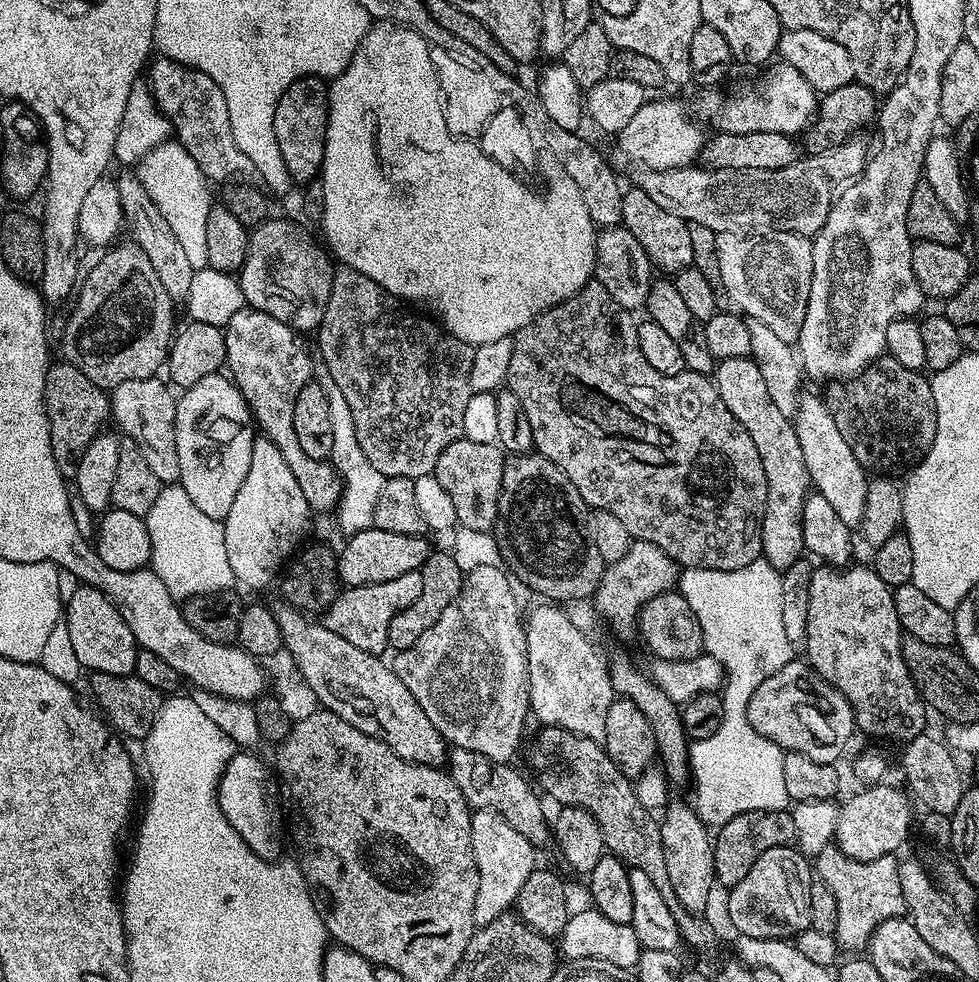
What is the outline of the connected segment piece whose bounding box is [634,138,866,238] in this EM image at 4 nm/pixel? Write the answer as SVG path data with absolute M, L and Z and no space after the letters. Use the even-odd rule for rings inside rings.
M849 138L825 152L801 155L790 166L778 170L730 170L707 166L671 168L661 172L644 170L634 184L650 194L662 210L678 214L678 218L688 221L689 225L701 224L712 234L796 232L799 236L812 238L826 222L828 209L834 203L834 189L864 171L866 151L863 142L856 139L860 138Z

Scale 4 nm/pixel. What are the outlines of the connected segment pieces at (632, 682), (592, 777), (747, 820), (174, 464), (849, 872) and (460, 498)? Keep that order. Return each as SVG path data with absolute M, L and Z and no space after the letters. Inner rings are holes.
M628 660L611 661L610 671L612 673L612 690L617 697L634 702L642 714L646 714L646 722L650 722L650 730L654 730L656 739L656 751L659 759L664 759L662 768L669 777L680 780L689 775L690 765L688 763L688 749L690 741L684 733L680 708L666 694L662 694L660 687L652 681L651 675L639 672Z
M547 726L541 727L531 740L528 764L536 771L535 783L542 792L544 787L543 795L553 796L557 805L579 806L587 810L602 830L605 849L623 860L629 869L642 870L654 886L668 892L670 874L666 874L666 858L657 817L652 817L655 815L637 798L633 781L620 772L618 766L614 766L603 743L570 730Z
M750 811L732 818L717 829L713 841L715 881L730 890L746 878L750 867L766 852L776 847L787 847L796 836L794 822L789 811Z
M159 375L134 378L111 389L110 416L114 424L116 420L115 427L138 446L142 458L146 458L146 463L150 465L154 478L158 478L161 485L175 485L180 479L178 446L174 438L178 396L163 379L160 379Z
M830 843L826 850L822 850L822 854L815 856L814 872L819 883L826 885L838 902L838 922L834 935L841 949L867 949L872 931L879 924L895 916L905 915L898 860L895 855L873 860L855 860L842 854L842 850L835 843Z
M465 438L450 442L450 446L438 454L434 475L454 502L459 527L487 532L495 525L505 459L505 453L495 443L472 442Z

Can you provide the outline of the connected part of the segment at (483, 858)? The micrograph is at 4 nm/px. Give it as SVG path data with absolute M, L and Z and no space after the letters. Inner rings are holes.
M473 811L470 826L472 853L478 866L478 898L474 898L476 924L489 924L494 918L505 915L515 905L522 884L537 867L537 849L506 818L497 812Z

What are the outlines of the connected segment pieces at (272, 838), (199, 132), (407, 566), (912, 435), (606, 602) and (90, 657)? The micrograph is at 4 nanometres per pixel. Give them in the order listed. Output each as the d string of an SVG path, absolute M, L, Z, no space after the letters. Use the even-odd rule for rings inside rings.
M240 750L232 757L232 761L224 768L220 776L220 784L216 788L216 801L220 803L222 814L234 826L236 833L243 838L251 852L257 852L266 861L273 861L280 852L280 812L276 809L276 792L272 789L272 780L264 769L264 764L251 751Z
M167 55L158 56L151 61L146 79L157 107L172 121L175 139L190 152L209 182L224 180L255 185L261 179L260 171L256 169L256 161L246 158L246 154L238 150L238 142L234 142L230 110L226 110L226 94L222 94L220 84L201 69L190 68Z
M375 526L361 532L353 532L347 537L344 549L339 549L337 574L341 585L357 588L374 582L390 582L390 578L399 578L402 574L419 572L426 558L433 552L433 545L428 545L429 537L421 534L390 534Z
M885 354L860 371L857 376L829 383L827 388L826 403L832 412L834 423L842 433L842 438L846 438L846 446L854 450L854 458L858 458L858 462L869 473L888 474L891 473L888 472L891 468L911 469L924 459L930 446L934 446L936 407L931 379L923 371L902 366L902 362Z
M633 540L632 544L618 558L618 562L607 565L600 579L600 585L594 597L596 610L601 621L604 620L624 636L627 632L635 633L638 628L642 606L663 592L671 592L678 584L678 565L661 548L645 540Z
M76 586L72 597L67 597L66 611L62 620L68 624L71 645L78 656L81 669L89 673L101 672L110 675L133 675L136 671L136 653L138 645L134 634L130 634L130 626L118 614L118 610L110 602L106 594L97 588Z

